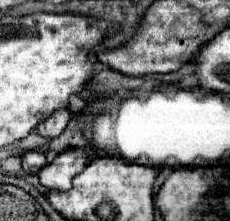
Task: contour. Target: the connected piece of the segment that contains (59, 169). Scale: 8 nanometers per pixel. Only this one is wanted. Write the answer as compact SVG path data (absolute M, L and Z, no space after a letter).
M65 149L49 165L39 171L39 181L47 189L67 191L71 189L71 179L89 165L87 153L83 149Z

